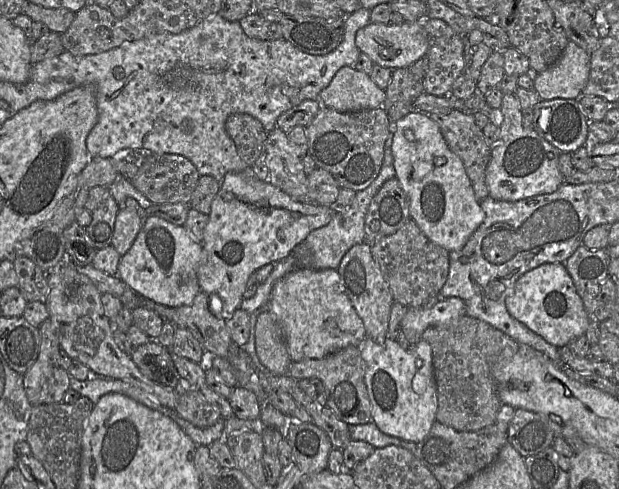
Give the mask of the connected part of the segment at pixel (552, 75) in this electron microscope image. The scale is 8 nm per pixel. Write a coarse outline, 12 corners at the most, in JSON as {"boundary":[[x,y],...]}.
{"boundary":[[569,41],[534,75],[542,100],[578,99],[590,54]]}

